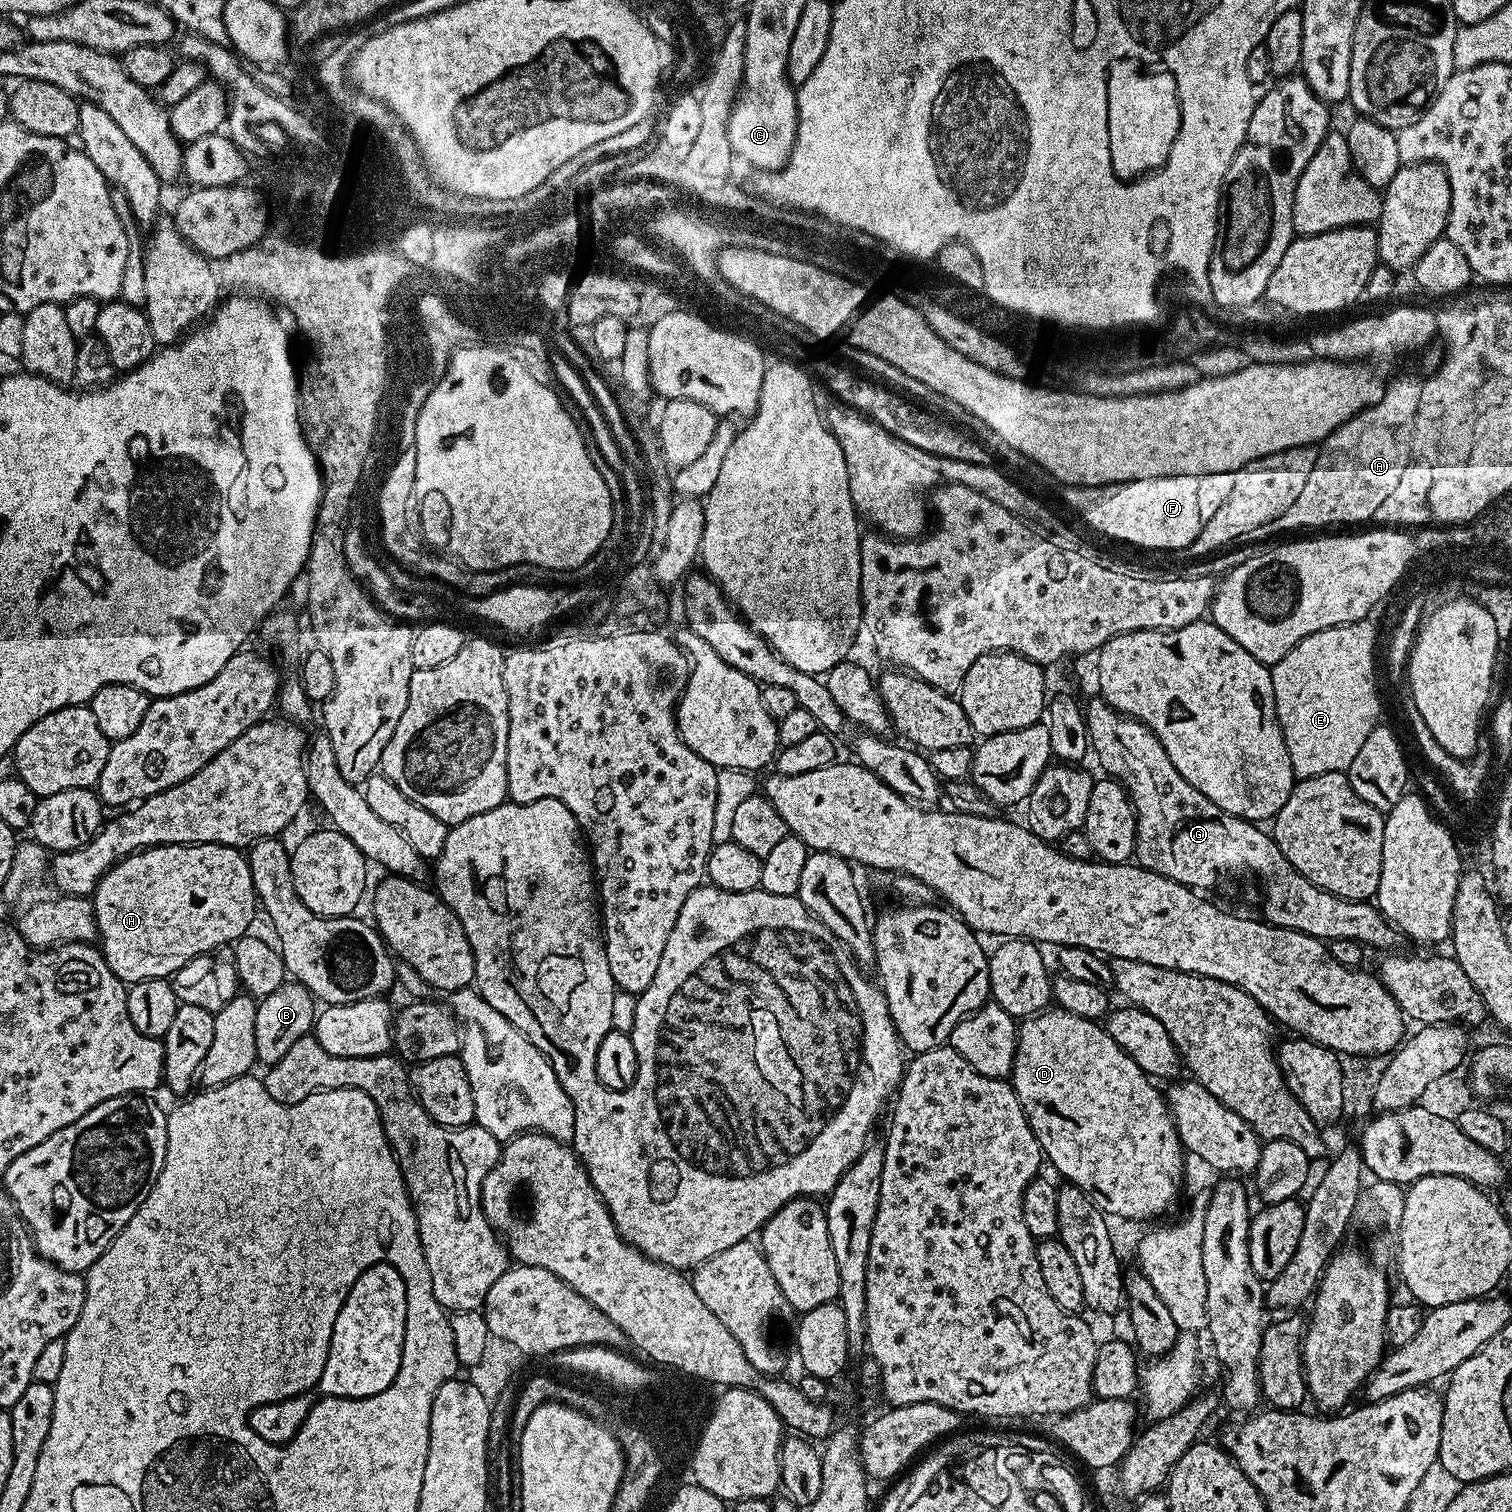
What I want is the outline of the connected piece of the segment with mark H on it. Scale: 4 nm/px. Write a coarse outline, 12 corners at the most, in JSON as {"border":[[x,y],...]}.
{"border":[[131,852],[90,899],[128,986],[231,945],[258,912],[247,855]]}

